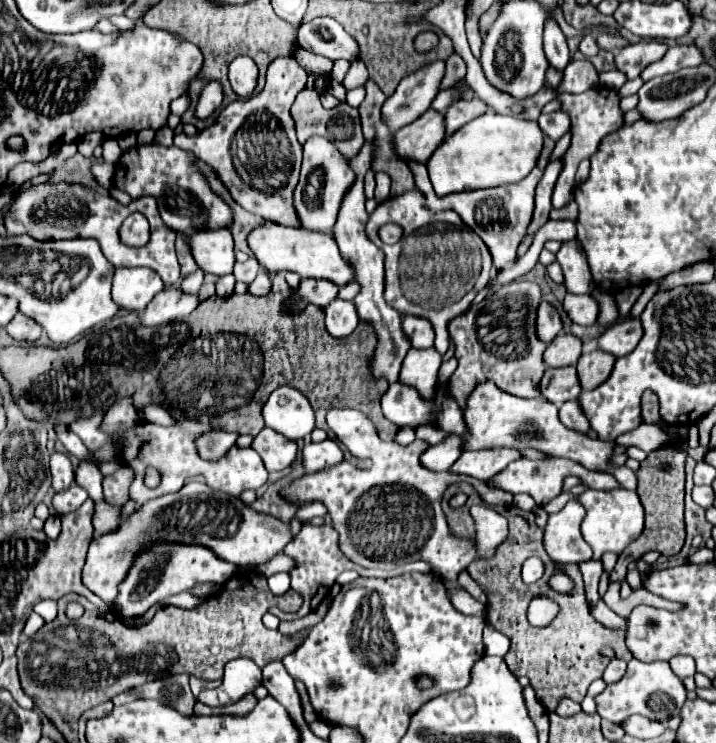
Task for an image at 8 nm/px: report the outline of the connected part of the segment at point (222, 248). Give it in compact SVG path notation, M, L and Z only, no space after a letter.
M202 230L190 236L190 246L196 264L214 276L232 274L234 268L234 238L230 230Z

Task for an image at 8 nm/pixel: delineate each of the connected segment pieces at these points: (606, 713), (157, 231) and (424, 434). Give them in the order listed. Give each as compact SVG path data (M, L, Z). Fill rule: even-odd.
M630 660L624 678L616 684L606 686L606 690L596 698L600 716L614 724L622 724L626 718L630 718L634 714L640 714L650 720L666 722L672 716L680 714L684 702L686 702L686 688L684 688L682 680L672 672L668 662L646 664L640 660Z
M42 182L34 184L30 188L22 188L20 192L12 194L12 202L8 212L4 214L4 226L6 232L12 236L28 234L36 240L64 240L64 238L96 238L104 250L104 254L110 258L114 266L146 266L160 274L164 286L178 286L180 282L180 264L174 250L176 232L168 226L164 226L158 204L154 196L144 196L140 200L130 202L128 206L122 206L112 196L102 196L94 192L88 186L74 184L74 182ZM132 212L142 212L148 216L150 222L150 242L142 248L126 246L120 240L120 226Z
M434 424L432 426L420 426L420 430L416 430L416 438L426 438L426 442L430 442L430 444L438 444L444 436L448 436L448 434Z

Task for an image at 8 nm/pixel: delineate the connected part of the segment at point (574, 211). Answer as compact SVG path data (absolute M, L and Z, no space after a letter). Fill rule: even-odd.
M575 200L570 201L564 208L561 209L552 209L550 212L550 219L559 220L559 219L571 219L576 220L578 217L578 205Z

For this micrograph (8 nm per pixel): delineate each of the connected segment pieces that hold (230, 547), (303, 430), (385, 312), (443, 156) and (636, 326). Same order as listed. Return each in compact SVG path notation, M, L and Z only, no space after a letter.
M192 480L184 484L184 488L176 494L166 494L146 502L132 514L132 518L128 518L128 522L124 522L122 530L116 530L116 534L94 538L82 570L84 586L100 596L106 604L112 604L116 600L120 580L124 580L128 566L132 566L136 550L140 550L144 542L152 544L160 538L168 538L172 542L202 542L204 546L214 550L214 554L220 554L220 558L236 566L254 564L258 568L260 564L280 554L284 546L294 540L294 532L290 522L278 520L264 512L256 512L240 498L224 492L214 492L204 482Z
M282 386L276 388L268 402L264 404L266 426L284 434L290 440L300 440L308 436L314 426L314 410L310 400L296 388Z
M366 140L364 146L360 148L360 152L354 158L350 158L350 166L356 174L356 180L350 186L350 190L344 194L340 214L338 214L338 222L334 224L334 236L336 236L336 242L338 242L344 258L348 258L348 262L352 262L352 266L356 266L356 282L362 286L360 294L354 298L358 316L362 320L372 322L374 330L378 334L378 346L376 346L376 354L374 354L374 360L372 360L372 364L374 364L372 374L384 376L384 378L388 378L388 382L396 382L398 376L400 376L402 360L408 354L408 350L412 348L412 344L410 344L410 338L402 330L402 316L394 308L390 308L384 300L384 252L380 248L376 248L374 242L366 234L368 212L364 208L364 202L366 202L364 174L372 166L374 150L376 150L376 146Z
M488 110L486 114L468 122L440 144L440 148L426 164L430 182L438 196L484 188L482 184L500 186L520 182L536 166L538 156L542 152L542 142L544 132L540 130L538 122L502 116L494 110Z
M626 318L626 320L610 326L598 338L598 346L620 358L620 356L630 354L642 336L644 336L644 328L642 328L640 318Z

